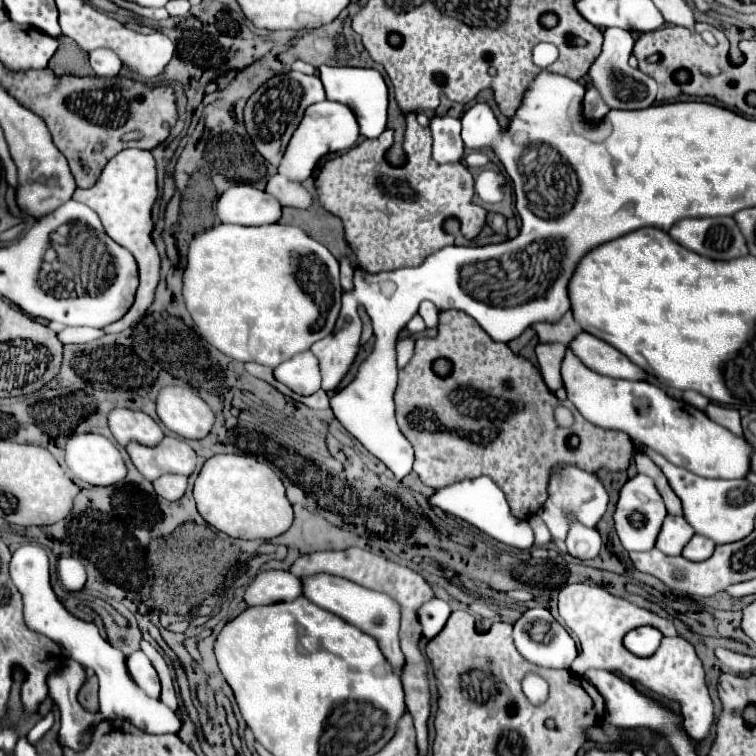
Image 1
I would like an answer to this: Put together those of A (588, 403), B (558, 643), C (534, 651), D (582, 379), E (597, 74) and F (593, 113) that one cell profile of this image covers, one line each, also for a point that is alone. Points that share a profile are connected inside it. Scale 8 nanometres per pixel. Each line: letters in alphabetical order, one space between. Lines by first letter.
A D
B C
E
F

